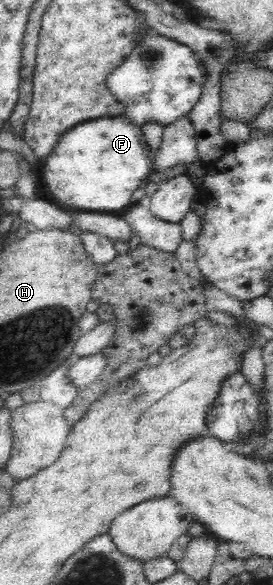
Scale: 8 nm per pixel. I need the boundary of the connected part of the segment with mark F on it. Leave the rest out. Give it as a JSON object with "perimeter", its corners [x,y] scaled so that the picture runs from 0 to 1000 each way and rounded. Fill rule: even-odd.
{"perimeter":[[[454,198],[352,202],[267,215],[220,236],[198,260],[161,270],[154,318],[238,359],[447,364],[491,347],[484,325],[549,296],[553,263],[505,214]]]}

